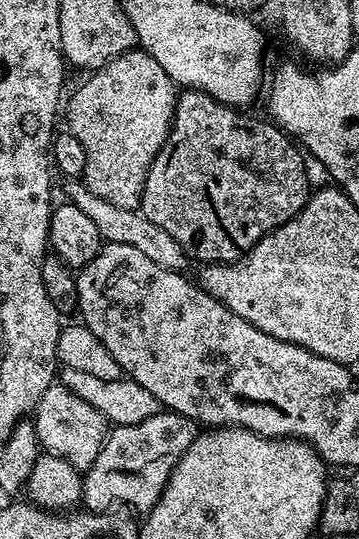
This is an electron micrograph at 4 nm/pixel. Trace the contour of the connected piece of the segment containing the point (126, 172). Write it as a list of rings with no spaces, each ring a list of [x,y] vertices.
[[[136,47],[114,58],[113,61],[107,61],[89,77],[92,78],[66,101],[67,128],[76,136],[78,143],[82,143],[82,151],[86,151],[82,183],[94,195],[98,195],[98,199],[106,199],[106,203],[114,207],[136,209],[140,204],[146,175],[154,159],[164,148],[168,133],[172,129],[172,119],[176,116],[177,86],[150,54]]]

